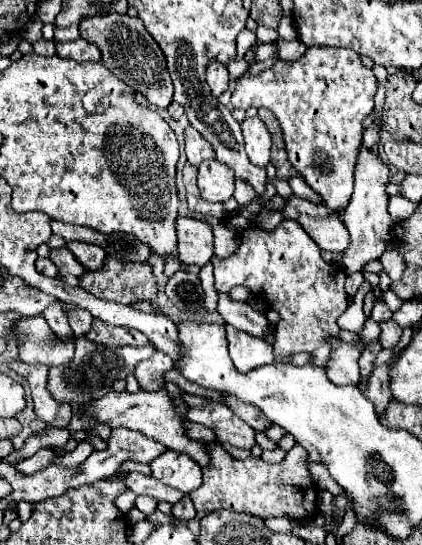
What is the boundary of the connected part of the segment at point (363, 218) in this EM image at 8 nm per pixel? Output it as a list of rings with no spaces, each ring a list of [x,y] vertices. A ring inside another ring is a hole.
[[[361,146],[357,168],[355,168],[355,192],[343,214],[343,224],[349,232],[349,248],[341,258],[341,266],[345,274],[361,272],[365,264],[369,264],[371,260],[379,260],[381,254],[385,252],[385,246],[393,238],[393,220],[387,212],[387,204],[389,204],[389,196],[385,194],[387,184],[389,184],[387,164],[383,164],[379,154],[373,154]]]

